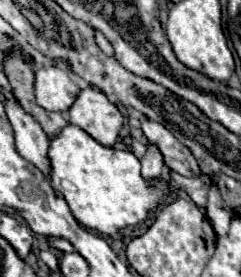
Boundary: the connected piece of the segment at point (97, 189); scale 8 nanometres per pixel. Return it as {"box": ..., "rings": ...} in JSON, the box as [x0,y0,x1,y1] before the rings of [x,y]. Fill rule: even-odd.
{"box":[48,124,172,236],"rings":[[[68,124],[56,138],[50,140],[48,156],[52,162],[52,188],[64,196],[72,216],[86,228],[98,230],[106,236],[116,236],[118,230],[144,222],[150,210],[154,210],[172,192],[172,186],[164,178],[144,178],[140,174],[140,160],[132,152],[100,146],[100,142],[74,124]]]}

